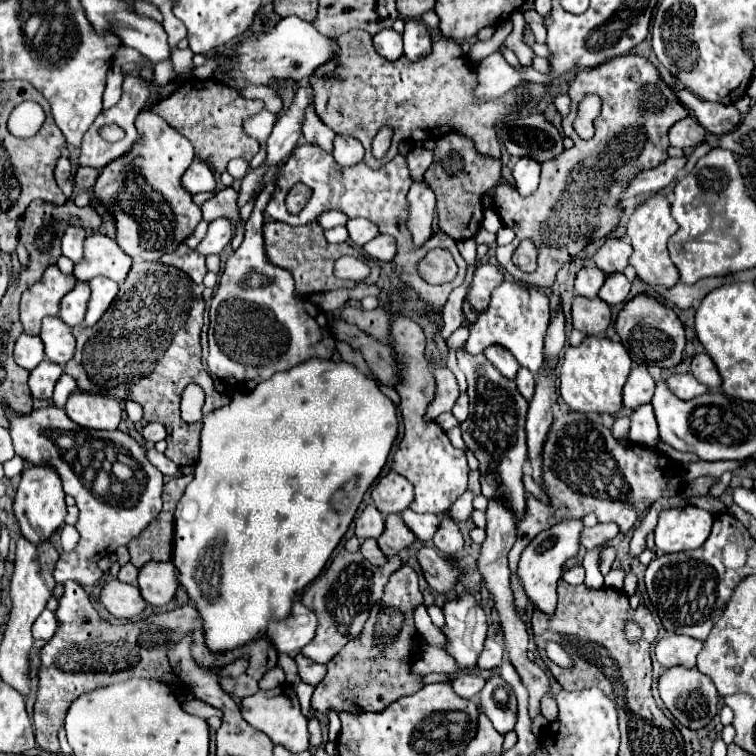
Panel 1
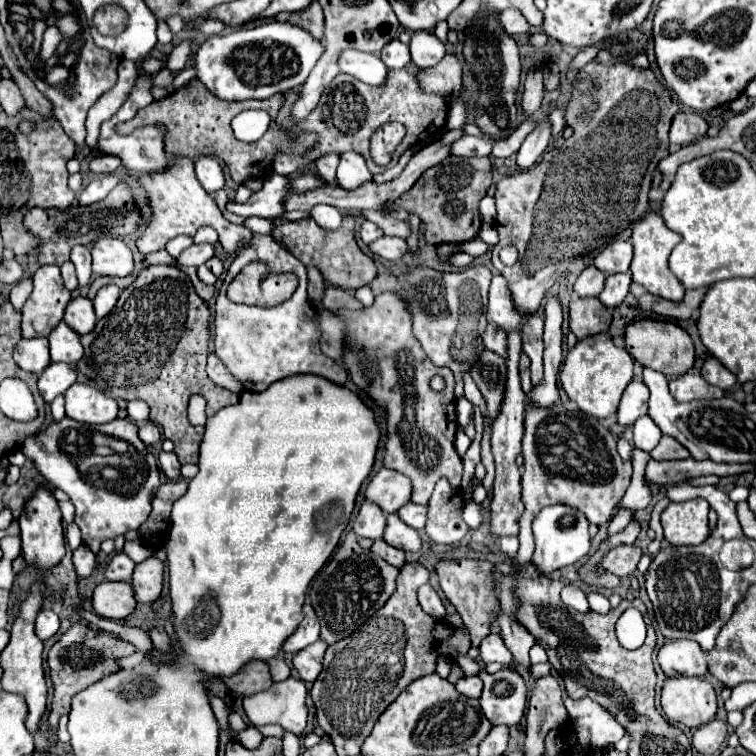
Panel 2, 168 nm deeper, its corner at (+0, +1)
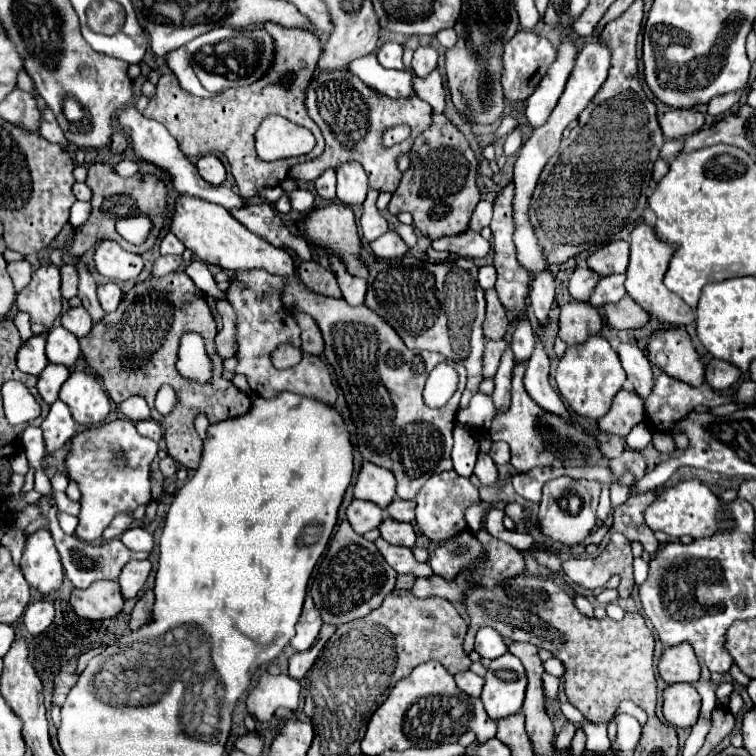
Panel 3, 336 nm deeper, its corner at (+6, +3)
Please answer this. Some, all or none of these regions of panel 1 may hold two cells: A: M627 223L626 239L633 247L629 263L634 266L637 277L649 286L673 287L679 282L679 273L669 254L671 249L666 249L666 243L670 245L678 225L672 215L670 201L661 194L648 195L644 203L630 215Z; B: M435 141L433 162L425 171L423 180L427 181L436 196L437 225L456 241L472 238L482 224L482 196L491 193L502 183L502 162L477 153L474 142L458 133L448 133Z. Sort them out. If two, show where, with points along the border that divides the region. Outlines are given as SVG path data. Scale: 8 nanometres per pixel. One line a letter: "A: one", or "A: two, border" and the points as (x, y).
A: one
B: one

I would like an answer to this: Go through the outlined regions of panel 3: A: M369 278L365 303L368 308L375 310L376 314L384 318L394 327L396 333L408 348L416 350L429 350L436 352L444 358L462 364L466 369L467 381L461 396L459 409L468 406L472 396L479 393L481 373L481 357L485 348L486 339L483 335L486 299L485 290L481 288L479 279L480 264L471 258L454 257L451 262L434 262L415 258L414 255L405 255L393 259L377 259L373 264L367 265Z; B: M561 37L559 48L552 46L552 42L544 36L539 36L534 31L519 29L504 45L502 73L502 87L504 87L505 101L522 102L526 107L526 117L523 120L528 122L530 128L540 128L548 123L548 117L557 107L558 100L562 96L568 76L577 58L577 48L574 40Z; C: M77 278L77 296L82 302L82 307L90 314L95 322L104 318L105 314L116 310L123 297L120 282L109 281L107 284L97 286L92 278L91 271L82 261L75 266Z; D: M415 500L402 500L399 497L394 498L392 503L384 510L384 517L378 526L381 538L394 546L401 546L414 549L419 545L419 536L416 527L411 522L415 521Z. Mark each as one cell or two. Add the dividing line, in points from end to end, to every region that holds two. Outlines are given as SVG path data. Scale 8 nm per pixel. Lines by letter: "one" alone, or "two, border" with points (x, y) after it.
A: one
B: two, border (557, 49), (555, 60), (540, 78), (532, 93), (526, 99), (525, 104)
C: two, border (97, 286), (96, 297), (99, 306), (105, 313)
D: two, border (384, 514), (397, 519), (410, 523)

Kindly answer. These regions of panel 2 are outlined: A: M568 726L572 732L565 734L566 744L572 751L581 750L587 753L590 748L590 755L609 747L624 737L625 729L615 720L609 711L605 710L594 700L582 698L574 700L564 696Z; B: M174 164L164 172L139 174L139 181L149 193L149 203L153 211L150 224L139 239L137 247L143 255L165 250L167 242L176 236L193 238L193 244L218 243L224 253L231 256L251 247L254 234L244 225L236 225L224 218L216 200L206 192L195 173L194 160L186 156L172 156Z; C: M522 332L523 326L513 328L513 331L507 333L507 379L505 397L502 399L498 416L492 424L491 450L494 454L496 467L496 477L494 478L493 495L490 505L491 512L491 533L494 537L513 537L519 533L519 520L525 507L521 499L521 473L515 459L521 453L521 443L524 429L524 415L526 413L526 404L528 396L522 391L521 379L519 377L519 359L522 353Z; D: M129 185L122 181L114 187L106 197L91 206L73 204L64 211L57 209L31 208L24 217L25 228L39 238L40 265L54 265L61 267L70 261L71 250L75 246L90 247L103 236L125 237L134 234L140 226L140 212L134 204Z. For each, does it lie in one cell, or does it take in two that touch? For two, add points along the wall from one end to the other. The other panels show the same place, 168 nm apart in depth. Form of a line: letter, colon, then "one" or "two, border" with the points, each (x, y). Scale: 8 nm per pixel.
A: one
B: two, border (192, 237), (203, 226), (209, 225), (218, 234), (219, 242)
C: one
D: one

